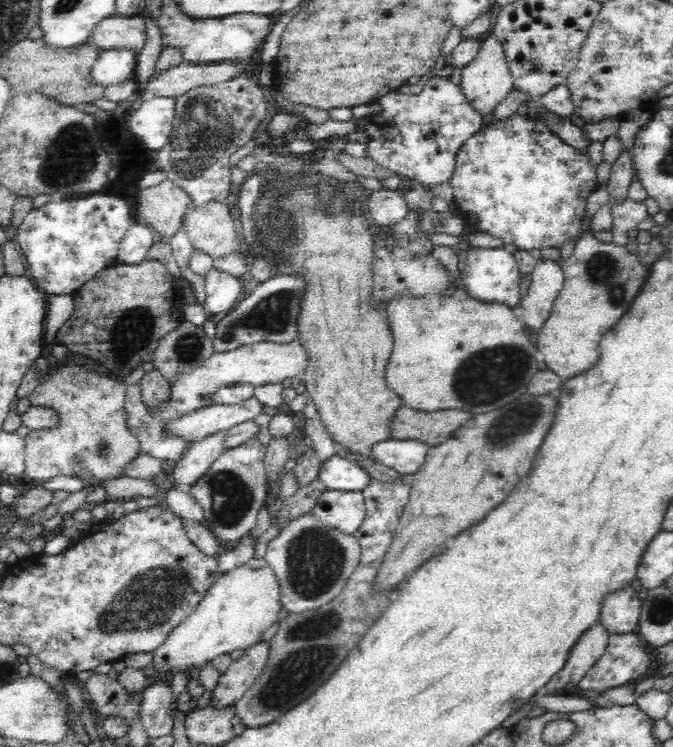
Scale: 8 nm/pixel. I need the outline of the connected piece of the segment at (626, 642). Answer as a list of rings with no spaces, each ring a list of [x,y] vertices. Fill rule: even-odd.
[[[612,634],[608,638],[608,644],[606,644],[602,656],[586,672],[586,676],[582,678],[578,688],[586,690],[588,694],[602,694],[602,692],[612,690],[612,688],[622,688],[630,680],[644,676],[648,666],[650,666],[650,646],[644,642],[644,638],[640,634],[620,634],[620,636]]]

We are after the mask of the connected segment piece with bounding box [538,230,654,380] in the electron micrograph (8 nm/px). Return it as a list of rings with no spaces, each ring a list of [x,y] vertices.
[[[586,230],[574,248],[574,254],[562,260],[566,282],[538,330],[538,350],[544,354],[546,366],[558,372],[562,380],[584,374],[600,360],[602,338],[610,334],[618,320],[628,312],[648,278],[654,274],[652,266],[638,258],[640,254],[628,252],[626,246],[600,242]]]

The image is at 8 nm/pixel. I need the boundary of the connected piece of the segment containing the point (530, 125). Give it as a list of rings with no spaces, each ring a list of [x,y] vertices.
[[[512,112],[504,120],[492,120],[488,126],[474,132],[474,136],[470,136],[458,148],[448,182],[454,188],[458,214],[466,216],[474,230],[488,232],[494,238],[500,238],[504,244],[512,244],[524,252],[534,248],[560,248],[574,238],[582,228],[588,196],[600,188],[596,164],[590,162],[586,152],[562,142],[546,128],[542,120],[520,116],[518,112]]]

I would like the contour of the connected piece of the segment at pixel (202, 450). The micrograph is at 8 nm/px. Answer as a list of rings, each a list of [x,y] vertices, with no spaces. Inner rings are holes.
[[[222,434],[210,436],[202,442],[196,442],[194,448],[190,448],[190,452],[186,452],[186,456],[176,464],[174,468],[174,484],[178,488],[190,490],[194,488],[212,468],[212,464],[224,454],[222,452]]]

